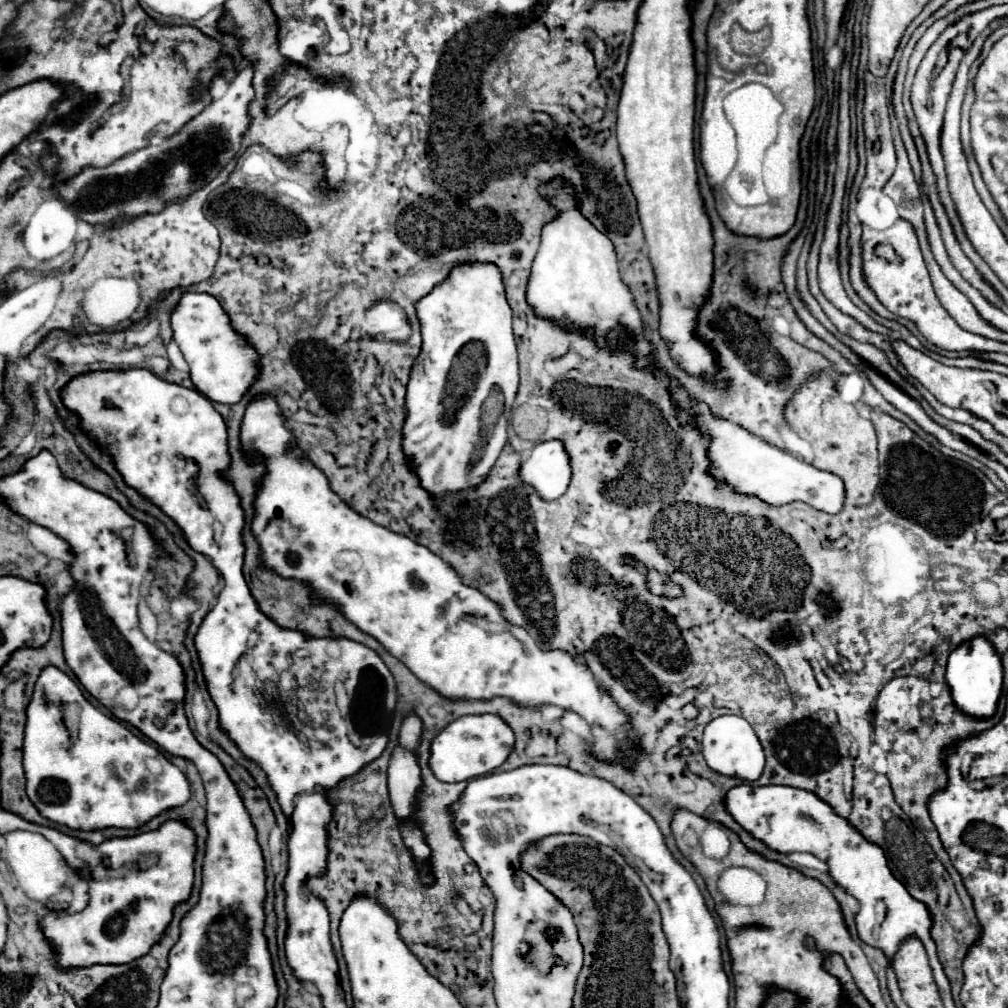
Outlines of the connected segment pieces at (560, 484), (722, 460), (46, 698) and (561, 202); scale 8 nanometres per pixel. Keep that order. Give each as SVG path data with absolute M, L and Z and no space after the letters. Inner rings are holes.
M561 440L541 442L531 450L519 474L541 498L555 500L567 492L571 482L571 456Z
M673 382L671 392L675 396L675 402L679 406L679 420L687 422L689 416L697 422L697 426L711 436L711 448L709 448L709 460L713 462L713 474L719 478L725 478L731 486L735 486L743 494L753 494L769 504L781 506L793 500L801 500L817 510L823 510L827 514L837 514L843 510L845 504L845 490L843 480L835 474L827 474L825 470L819 470L807 462L801 462L793 458L791 454L769 446L759 436L749 434L741 426L717 420L711 416L709 408L701 402L695 402L687 398L683 388Z
M49 666L39 676L33 700L26 709L25 746L23 746L26 792L41 812L41 816L65 824L73 830L97 830L97 828L137 828L161 814L163 810L185 804L189 798L189 782L185 774L173 766L157 748L133 736L121 722L109 718L93 704L83 700L79 686L61 670ZM77 702L83 706L79 720L79 738L73 742L63 724L65 704Z
M559 176L539 184L539 196L547 198L549 206L557 210L555 218L541 230L541 246L535 256L531 278L527 286L527 302L535 308L537 316L557 318L565 326L587 328L597 326L597 342L603 344L603 336L617 324L625 324L637 334L635 356L637 366L651 366L653 344L641 338L643 322L635 308L633 296L619 278L615 248L609 236L595 230L583 214L579 214L579 198L575 186L567 178Z

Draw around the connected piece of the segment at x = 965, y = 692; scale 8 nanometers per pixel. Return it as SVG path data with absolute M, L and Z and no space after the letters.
M983 636L973 638L961 646L957 646L947 664L945 680L949 684L953 702L959 712L971 716L971 718L991 718L997 710L997 700L1001 696L1001 684L1003 684L1003 666L1001 656L995 652L991 642Z

